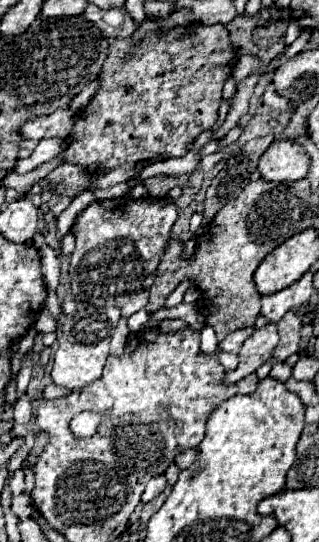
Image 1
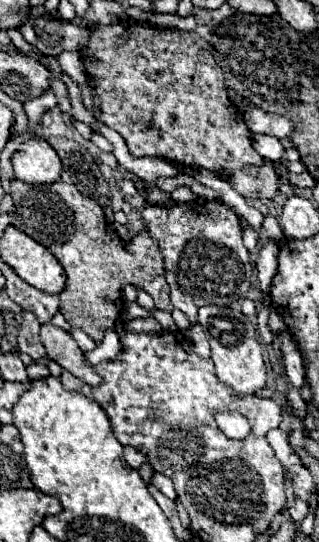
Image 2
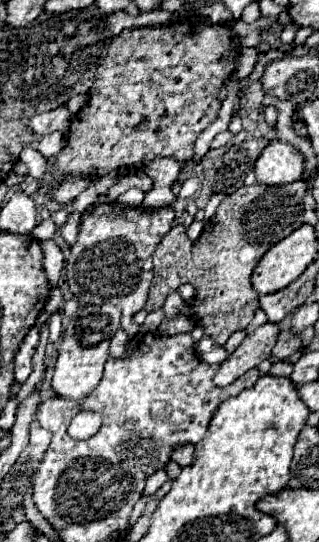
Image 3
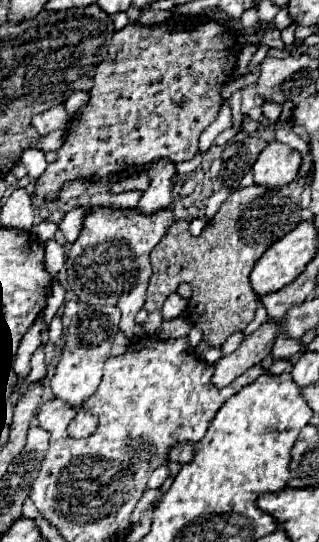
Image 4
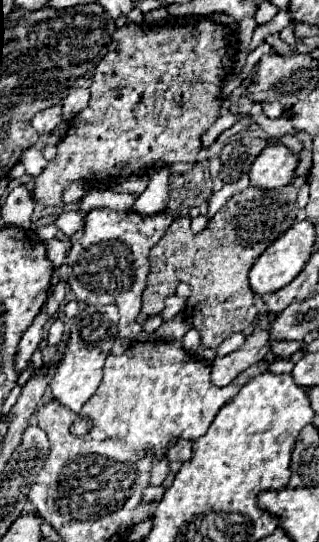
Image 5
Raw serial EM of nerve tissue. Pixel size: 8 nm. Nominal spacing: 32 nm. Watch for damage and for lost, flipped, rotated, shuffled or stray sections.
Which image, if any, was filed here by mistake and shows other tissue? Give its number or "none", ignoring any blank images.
none

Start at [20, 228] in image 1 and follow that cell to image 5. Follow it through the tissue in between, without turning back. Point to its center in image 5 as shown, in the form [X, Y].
[17, 212]

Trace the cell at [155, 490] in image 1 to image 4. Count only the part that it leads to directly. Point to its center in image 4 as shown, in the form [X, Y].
[157, 479]

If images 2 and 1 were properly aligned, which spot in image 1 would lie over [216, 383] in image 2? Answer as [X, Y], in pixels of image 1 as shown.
[102, 383]

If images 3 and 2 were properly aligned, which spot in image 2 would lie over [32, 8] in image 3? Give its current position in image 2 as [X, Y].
[286, 8]

